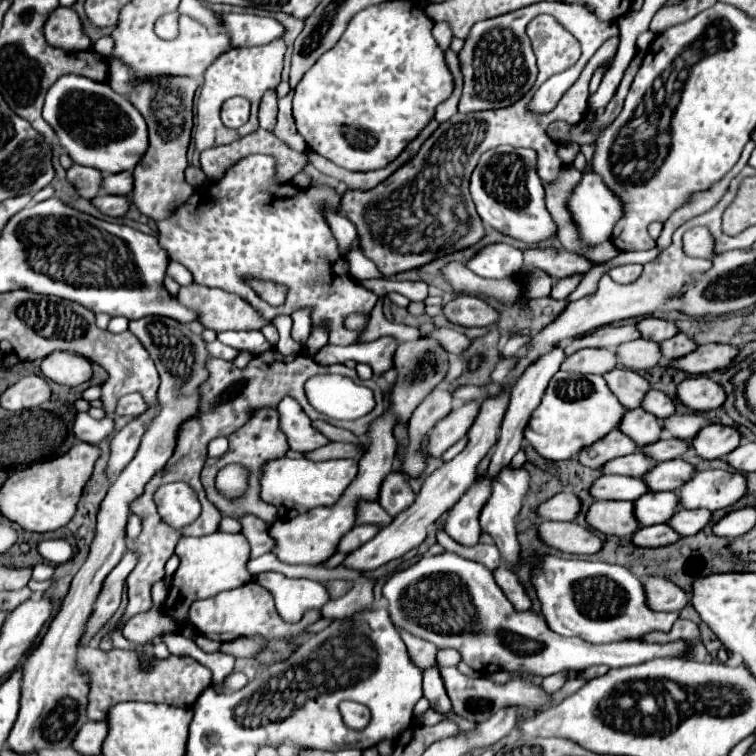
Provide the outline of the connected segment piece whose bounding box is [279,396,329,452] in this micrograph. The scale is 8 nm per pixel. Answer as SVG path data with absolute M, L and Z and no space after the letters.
M289 396L283 398L279 404L279 424L281 432L285 432L287 436L289 448L295 452L309 452L329 444L329 440L321 432L315 432L313 422Z

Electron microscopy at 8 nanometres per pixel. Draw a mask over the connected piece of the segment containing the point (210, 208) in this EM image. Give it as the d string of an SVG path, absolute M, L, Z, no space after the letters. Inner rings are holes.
M253 154L243 158L225 174L225 178L221 178L217 184L207 186L209 190L197 190L189 198L189 202L183 204L171 218L157 222L159 244L165 248L171 260L183 264L193 274L195 284L233 292L249 300L249 304L253 304L253 308L257 308L257 312L261 312L261 316L265 316L267 320L275 318L277 314L291 314L301 306L311 306L315 324L317 320L329 322L331 328L329 344L335 346L355 344L363 332L353 332L345 328L345 316L351 314L371 316L371 310L377 304L377 296L359 286L359 282L349 276L347 258L343 252L339 252L339 246L321 216L321 204L329 202L333 206L339 206L341 196L325 186L323 188L311 186L307 190L299 190L293 184L273 184L273 176L275 176L275 160L271 156ZM243 276L287 286L287 300L281 306L267 304L257 292L243 290Z

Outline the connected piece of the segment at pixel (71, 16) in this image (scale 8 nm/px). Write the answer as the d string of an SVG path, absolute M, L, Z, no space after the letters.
M65 6L55 8L49 14L43 32L49 44L65 48L67 52L79 52L91 48L91 40L83 34L79 16L73 8L65 8Z

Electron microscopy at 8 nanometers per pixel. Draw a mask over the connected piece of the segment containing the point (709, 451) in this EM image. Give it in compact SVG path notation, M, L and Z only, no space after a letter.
M709 424L699 430L699 434L691 440L691 448L697 456L705 460L715 460L727 456L727 452L735 450L739 444L739 432L731 426L723 424Z

